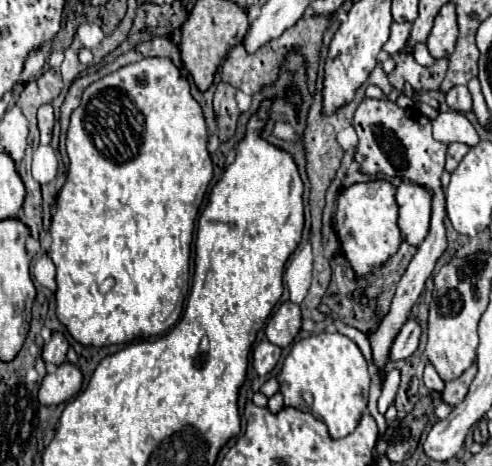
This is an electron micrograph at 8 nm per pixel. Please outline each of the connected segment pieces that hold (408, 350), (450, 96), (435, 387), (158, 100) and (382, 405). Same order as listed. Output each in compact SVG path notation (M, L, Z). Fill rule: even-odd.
M413 316L405 322L399 336L395 338L395 342L391 346L391 360L409 358L417 350L419 338L421 338L421 320L417 316Z
M467 86L451 88L451 90L447 92L447 104L449 104L449 108L459 110L459 112L471 110L471 94L469 94Z
M427 364L425 366L425 374L423 374L423 382L425 382L425 386L431 390L431 392L441 392L443 390L443 380L439 378L439 374L435 372L435 368L431 366L431 364Z
M143 58L135 64L123 66L117 72L93 82L85 88L79 108L71 114L71 124L67 132L67 154L69 154L69 174L67 182L63 184L59 198L57 198L57 212L53 214L53 222L49 228L51 234L51 248L49 258L57 268L57 318L67 328L67 332L83 346L115 346L115 344L129 344L133 340L149 340L165 334L183 312L183 302L189 292L189 256L191 256L191 240L195 220L213 178L213 164L207 152L207 126L199 104L193 100L189 92L189 82L179 74L169 58ZM113 278L115 284L107 294L99 292L103 280Z
M397 368L387 374L385 384L383 384L383 392L381 392L381 396L379 396L379 412L381 412L381 414L383 414L383 412L387 410L387 406L395 400L395 394L397 394L397 390L399 390L399 380L401 380L401 374L399 374Z

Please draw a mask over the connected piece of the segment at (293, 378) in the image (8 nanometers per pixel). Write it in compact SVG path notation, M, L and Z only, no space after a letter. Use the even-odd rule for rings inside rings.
M319 332L295 342L277 380L284 405L311 412L315 418L327 424L333 440L351 434L357 428L363 410L367 408L371 384L367 360L357 344L339 332Z

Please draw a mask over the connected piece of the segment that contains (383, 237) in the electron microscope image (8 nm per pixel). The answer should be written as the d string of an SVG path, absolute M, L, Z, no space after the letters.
M387 180L357 182L345 188L337 198L335 228L343 244L343 254L357 276L367 276L375 268L383 266L401 246L403 236L397 226L395 186Z

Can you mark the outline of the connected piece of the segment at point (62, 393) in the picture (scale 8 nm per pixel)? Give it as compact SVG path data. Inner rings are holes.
M63 362L61 366L57 366L55 372L43 378L39 388L41 406L57 406L61 402L67 402L71 396L79 392L81 382L81 370L69 362Z

